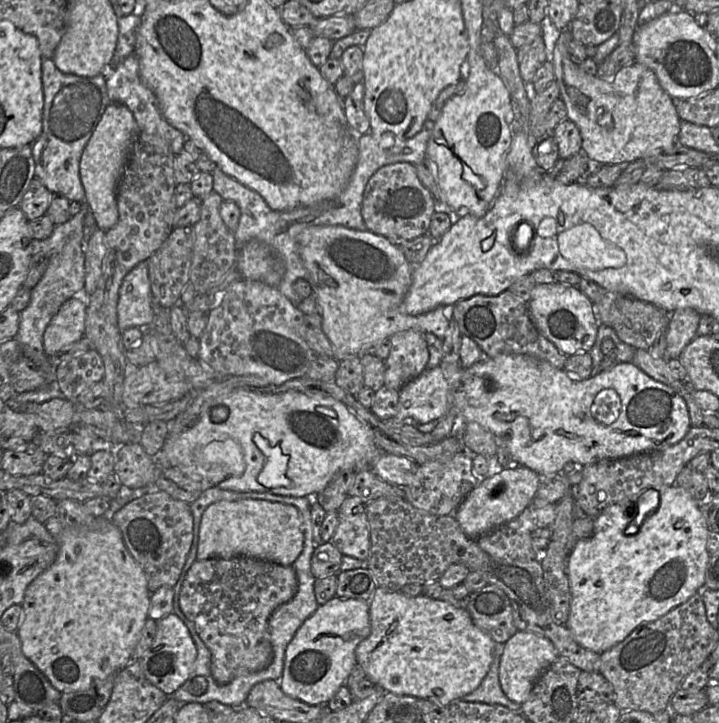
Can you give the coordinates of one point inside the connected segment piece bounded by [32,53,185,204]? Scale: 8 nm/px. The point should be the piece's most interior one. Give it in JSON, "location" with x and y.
{"location":[73,105]}

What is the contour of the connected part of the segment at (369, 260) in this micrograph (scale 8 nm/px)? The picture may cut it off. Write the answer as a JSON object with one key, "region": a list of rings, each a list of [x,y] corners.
{"region":[[[340,225],[311,226],[300,234],[300,257],[316,294],[323,331],[332,345],[333,358],[338,362],[373,351],[384,339],[390,339],[394,334],[407,329],[432,333],[443,340],[452,318],[453,306],[439,306],[419,315],[403,312],[403,300],[412,283],[414,265],[386,237],[368,230],[355,230]]]}

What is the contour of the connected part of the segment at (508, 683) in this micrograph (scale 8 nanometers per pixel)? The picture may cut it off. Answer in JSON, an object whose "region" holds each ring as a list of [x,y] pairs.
{"region":[[[517,631],[504,643],[504,650],[500,658],[499,681],[507,698],[522,704],[528,698],[539,676],[558,656],[555,646],[549,639],[531,632]]]}

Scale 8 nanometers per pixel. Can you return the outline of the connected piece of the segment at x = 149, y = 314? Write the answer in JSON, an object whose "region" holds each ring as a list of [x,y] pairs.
{"region":[[[138,263],[124,277],[117,303],[120,332],[129,327],[145,329],[153,320],[153,298],[148,276],[148,263]]]}

